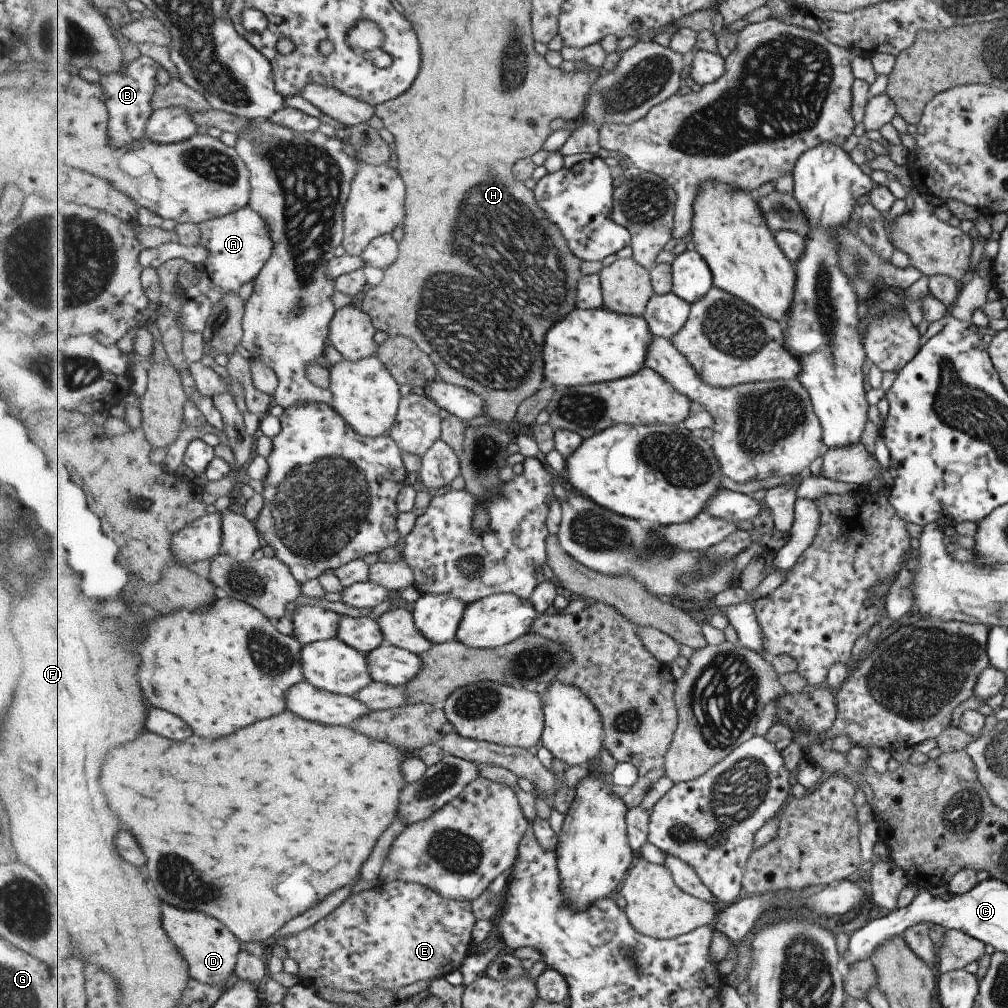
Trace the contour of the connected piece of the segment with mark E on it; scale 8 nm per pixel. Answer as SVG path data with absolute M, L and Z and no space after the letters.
M381 882L380 885L351 894L321 922L295 936L279 938L276 944L283 946L288 956L299 963L300 982L309 987L325 986L343 992L383 988L397 992L415 982L435 980L459 970L473 946L477 945L473 943L475 924L477 918L473 914L472 902L445 898L419 883Z

